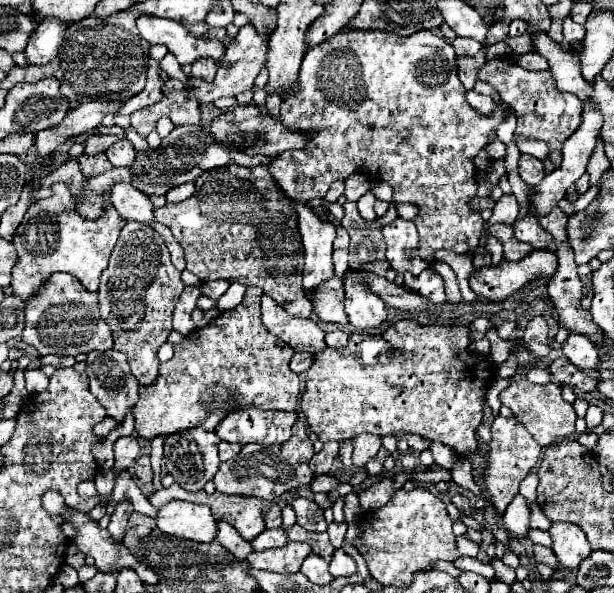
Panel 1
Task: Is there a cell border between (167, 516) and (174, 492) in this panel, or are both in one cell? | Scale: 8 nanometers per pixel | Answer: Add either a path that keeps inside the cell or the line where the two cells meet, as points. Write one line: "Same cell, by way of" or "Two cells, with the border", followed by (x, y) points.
Two cells, with the border (157, 508), (175, 500), (207, 505), (219, 522)

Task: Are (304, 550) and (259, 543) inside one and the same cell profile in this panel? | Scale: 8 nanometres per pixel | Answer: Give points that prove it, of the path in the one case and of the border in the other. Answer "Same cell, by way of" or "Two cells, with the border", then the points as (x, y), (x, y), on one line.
Two cells, with the border (255, 550), (260, 552), (267, 551), (268, 549), (273, 548), (282, 548), (289, 541)

